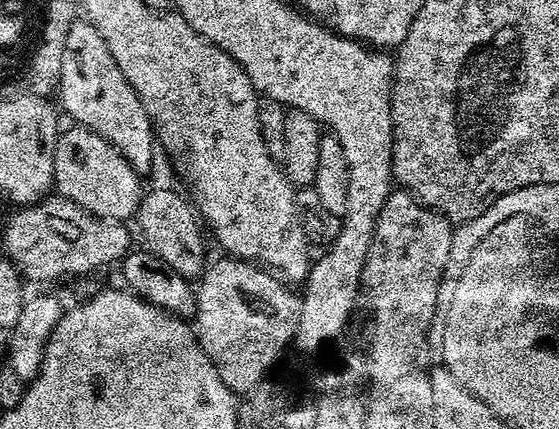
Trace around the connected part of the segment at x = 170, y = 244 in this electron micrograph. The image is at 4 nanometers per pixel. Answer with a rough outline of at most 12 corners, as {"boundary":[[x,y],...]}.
{"boundary":[[147,190],[138,203],[145,250],[197,280],[208,263],[185,194]]}

